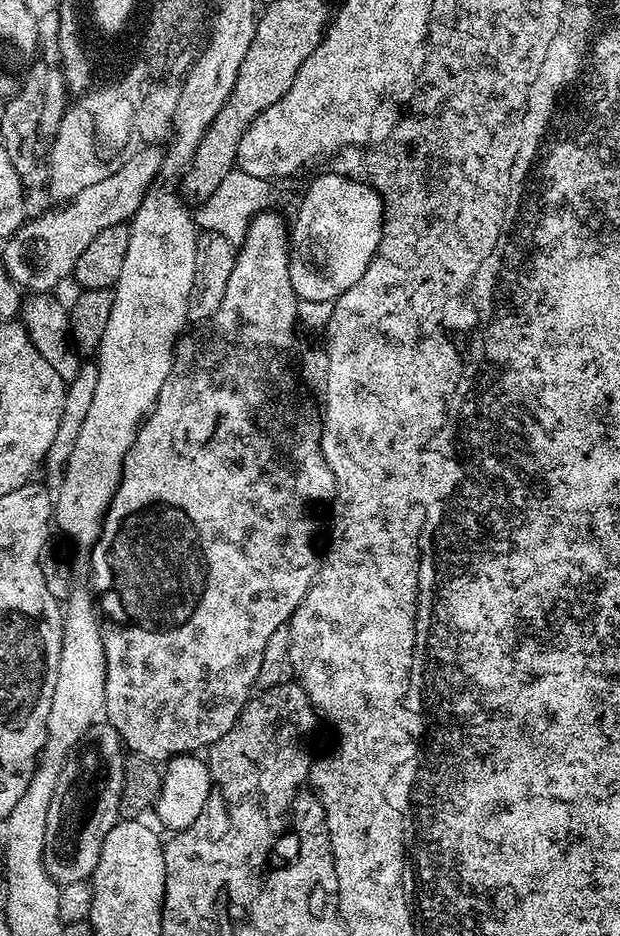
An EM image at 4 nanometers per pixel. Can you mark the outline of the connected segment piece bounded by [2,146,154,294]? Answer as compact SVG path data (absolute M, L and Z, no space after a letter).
M144 146L131 151L124 161L119 163L118 170L101 175L92 183L85 183L81 193L57 212L44 212L24 221L12 236L3 241L4 260L2 266L8 272L8 279L13 285L21 284L32 294L48 294L64 279L71 277L75 263L82 255L82 250L106 227L117 222L127 221L134 215L142 198L153 185L153 180L140 180L136 176L136 160L144 156Z

